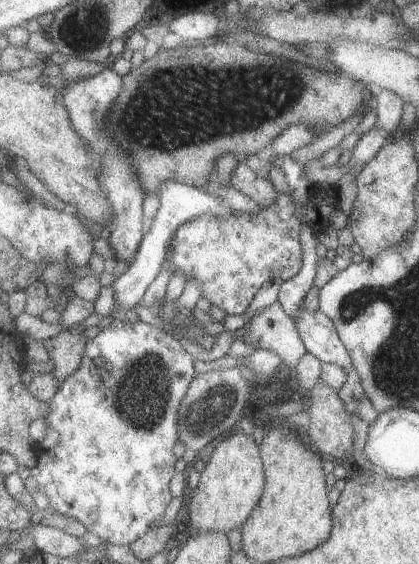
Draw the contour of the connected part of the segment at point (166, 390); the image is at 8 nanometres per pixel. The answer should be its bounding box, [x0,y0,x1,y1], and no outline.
[37,315,199,546]

